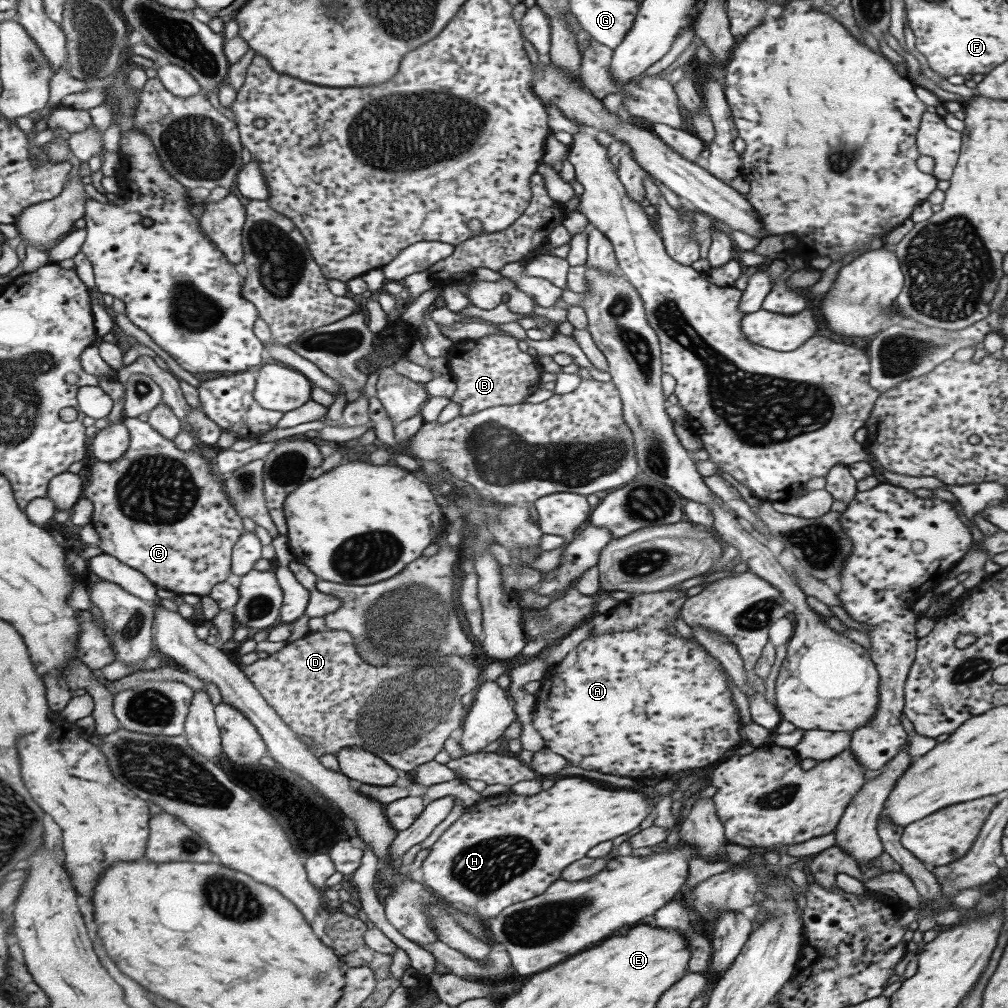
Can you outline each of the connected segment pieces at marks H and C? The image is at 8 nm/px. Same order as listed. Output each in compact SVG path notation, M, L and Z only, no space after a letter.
M563 778L563 780L557 780L547 792L541 790L541 792L535 794L535 796L519 796L519 794L511 794L508 790L497 796L480 798L474 806L465 809L463 815L455 820L453 824L450 824L441 833L441 836L430 846L429 854L421 863L416 877L441 900L455 904L459 908L473 909L479 918L485 920L491 918L491 916L494 917L500 910L503 910L509 905L539 896L552 882L555 882L559 878L560 872L570 862L585 857L586 852L596 844L605 842L606 840L613 840L613 838L617 838L617 836L621 836L621 834L627 834L629 830L633 830L633 828L639 826L639 823L643 822L643 819L647 818L649 813L654 812L656 802L656 798L647 799L647 796L642 792L607 790L607 788L595 786L595 784L589 782L589 780L579 780L579 778Z
M123 416L122 422L129 427L131 433L129 450L127 450L119 460L109 462L109 464L105 464L103 461L93 463L90 466L91 476L89 476L89 484L84 486L83 496L89 499L94 506L91 523L100 537L98 546L107 554L115 556L115 558L118 558L121 562L143 572L158 588L164 588L176 595L194 594L198 597L208 595L213 585L223 582L225 578L229 576L231 572L232 546L236 544L237 540L244 532L243 525L241 524L241 516L238 515L236 509L231 506L229 498L222 488L224 476L217 474L217 472L213 473L213 471L208 468L206 460L196 450L192 449L187 452L181 450L180 447L176 445L175 441L171 438L165 438L160 431L151 426L149 421L143 422L143 420Z

